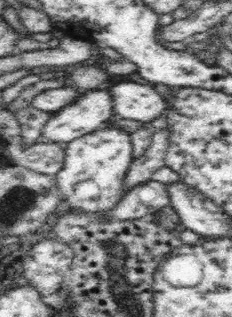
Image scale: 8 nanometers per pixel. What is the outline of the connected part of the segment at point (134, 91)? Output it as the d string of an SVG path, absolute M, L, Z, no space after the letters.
M133 81L115 83L109 88L113 96L113 108L120 118L150 123L166 110L166 100L152 84L143 85Z

